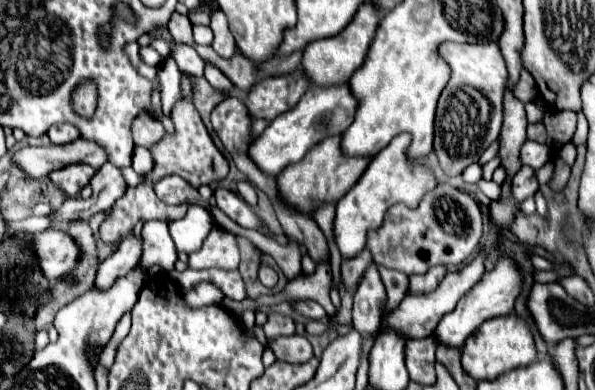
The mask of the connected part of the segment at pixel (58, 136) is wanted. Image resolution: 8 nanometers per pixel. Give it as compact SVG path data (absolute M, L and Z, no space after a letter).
M57 124L57 126L49 128L47 136L51 138L53 144L67 144L67 142L73 142L75 138L79 138L79 130L73 124Z

